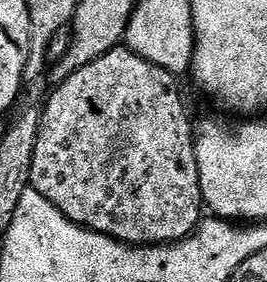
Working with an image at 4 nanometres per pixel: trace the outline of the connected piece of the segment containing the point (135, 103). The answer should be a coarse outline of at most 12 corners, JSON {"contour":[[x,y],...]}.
{"contour":[[126,47],[47,94],[31,188],[127,245],[206,213],[177,78]]}

